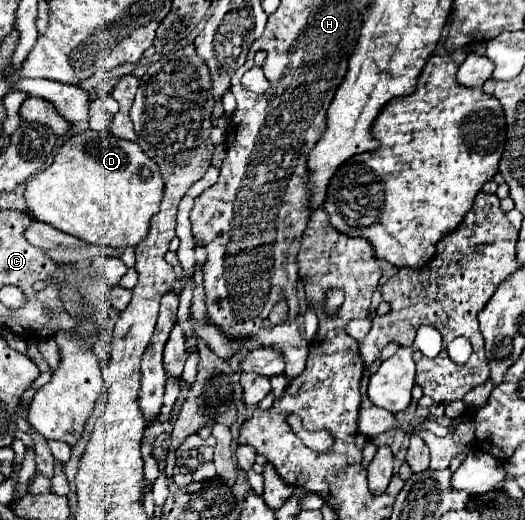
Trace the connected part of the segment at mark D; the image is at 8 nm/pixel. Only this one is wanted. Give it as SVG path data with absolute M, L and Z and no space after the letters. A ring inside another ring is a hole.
M87 129L69 137L59 149L53 163L37 173L25 187L25 203L29 215L35 221L43 221L61 229L63 233L81 237L87 243L107 245L107 247L135 247L149 229L149 219L159 211L159 201L163 197L163 179L155 161L139 149L137 143L117 139L111 133L99 133Z

